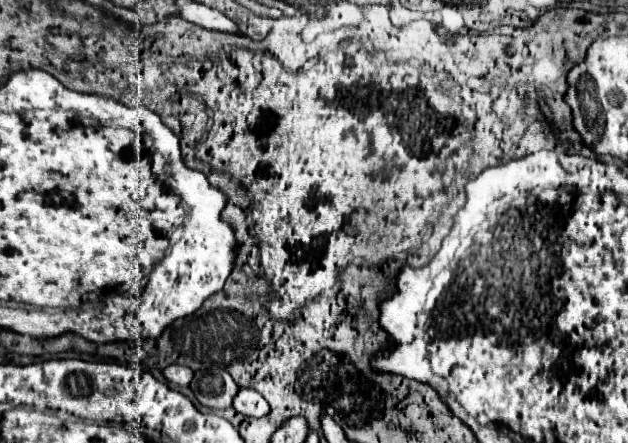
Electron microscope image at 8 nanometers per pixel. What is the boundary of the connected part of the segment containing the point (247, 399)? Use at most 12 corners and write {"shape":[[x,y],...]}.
{"shape":[[240,388],[234,410],[244,416],[266,416],[268,402],[252,388]]}

